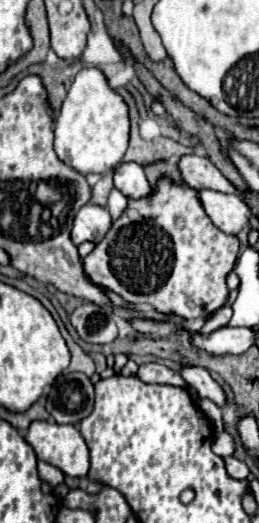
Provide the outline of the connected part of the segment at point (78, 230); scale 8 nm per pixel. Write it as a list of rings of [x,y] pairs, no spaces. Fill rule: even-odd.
[[[86,204],[80,208],[80,212],[74,220],[72,240],[76,246],[82,244],[84,240],[98,244],[110,230],[110,226],[112,226],[112,216],[110,216],[108,208],[102,208],[98,204]]]

